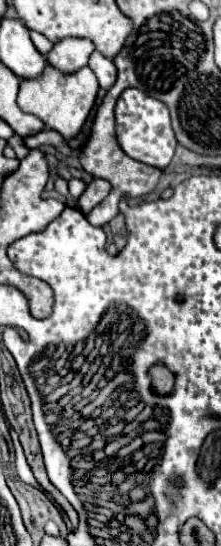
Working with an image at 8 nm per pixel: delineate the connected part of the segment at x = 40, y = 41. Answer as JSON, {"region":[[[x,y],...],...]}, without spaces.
{"region":[[[30,32],[30,36],[32,36],[32,44],[38,48],[38,52],[42,52],[46,56],[52,48],[52,42],[46,36],[42,36],[40,32]]]}

